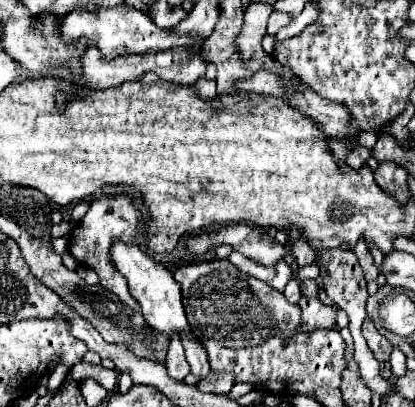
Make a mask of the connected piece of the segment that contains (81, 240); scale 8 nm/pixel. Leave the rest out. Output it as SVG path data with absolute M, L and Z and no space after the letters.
M103 196L91 202L85 218L81 222L75 224L75 230L71 230L71 238L69 238L69 254L79 262L85 264L87 268L95 270L99 276L99 284L113 292L125 306L129 306L133 312L139 312L139 304L135 302L135 298L129 294L127 290L127 280L115 272L115 268L111 266L111 258L107 258L107 248L111 248L113 240L123 240L123 242L139 242L139 216L141 216L141 208L137 202L133 202L127 196Z

